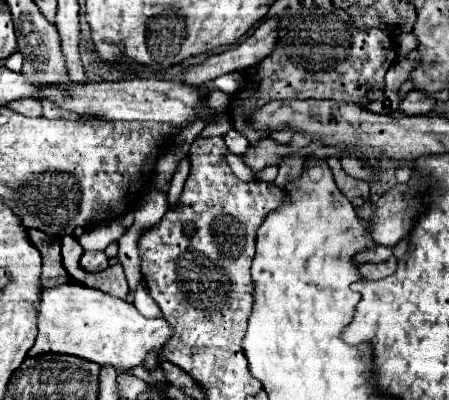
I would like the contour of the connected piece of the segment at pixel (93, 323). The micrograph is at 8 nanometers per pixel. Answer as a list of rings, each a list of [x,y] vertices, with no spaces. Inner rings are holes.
[[[67,282],[53,288],[41,290],[41,302],[37,306],[37,324],[39,334],[29,350],[29,356],[39,356],[47,352],[55,354],[71,354],[85,360],[91,360],[99,366],[115,366],[117,370],[131,370],[135,366],[143,366],[143,362],[149,358],[149,354],[157,354],[157,360],[163,360],[165,344],[173,336],[173,326],[165,318],[145,318],[137,312],[137,308],[121,298],[113,298],[101,290],[87,288],[79,282]]]

